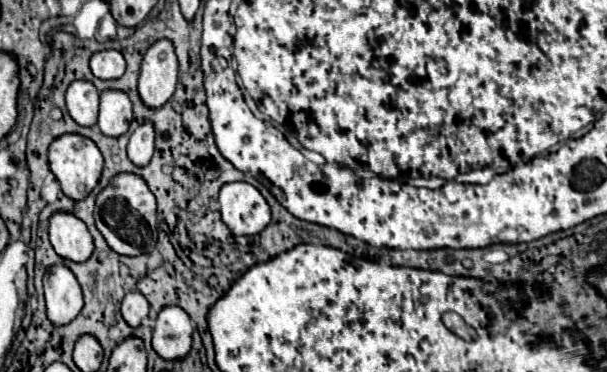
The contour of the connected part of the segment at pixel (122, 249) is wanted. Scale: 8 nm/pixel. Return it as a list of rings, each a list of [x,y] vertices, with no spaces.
[[[119,173],[95,199],[95,223],[107,245],[119,255],[151,253],[157,243],[155,195],[145,185],[143,177],[135,173]]]

